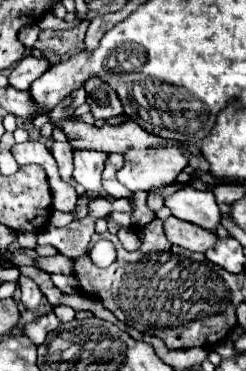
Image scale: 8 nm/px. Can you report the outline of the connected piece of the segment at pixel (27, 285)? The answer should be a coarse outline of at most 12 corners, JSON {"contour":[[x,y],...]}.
{"contour":[[20,276],[22,304],[28,310],[38,310],[42,292],[30,278]]}

